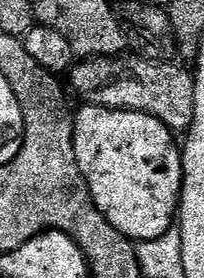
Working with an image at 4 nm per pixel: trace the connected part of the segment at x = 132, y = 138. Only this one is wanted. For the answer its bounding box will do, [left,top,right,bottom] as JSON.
[73,104,183,243]

